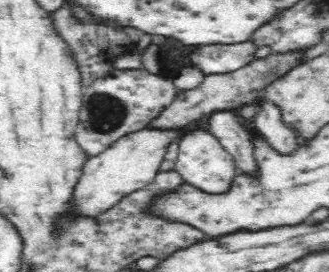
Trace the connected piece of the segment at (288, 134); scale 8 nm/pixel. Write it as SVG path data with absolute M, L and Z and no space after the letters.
M260 100L259 110L252 117L255 129L259 135L265 137L265 141L277 151L279 155L293 155L299 145L297 145L296 133L287 127L282 121L277 105L270 105L268 101Z

